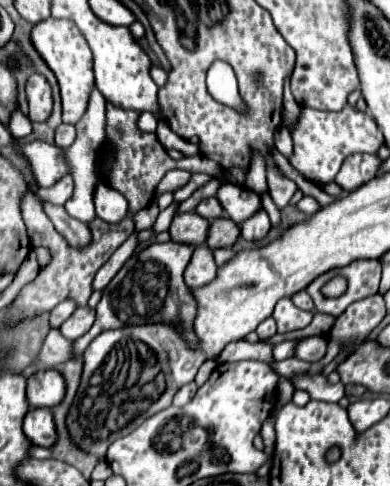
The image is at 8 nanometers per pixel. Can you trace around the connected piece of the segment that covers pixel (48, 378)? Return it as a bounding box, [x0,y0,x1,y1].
[26,370,66,408]

